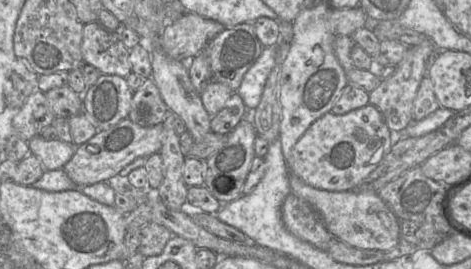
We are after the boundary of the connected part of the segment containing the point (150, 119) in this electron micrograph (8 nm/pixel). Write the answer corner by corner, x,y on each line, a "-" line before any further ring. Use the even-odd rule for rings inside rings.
152,78
145,80
133,94
128,119
142,127
161,126
169,109

